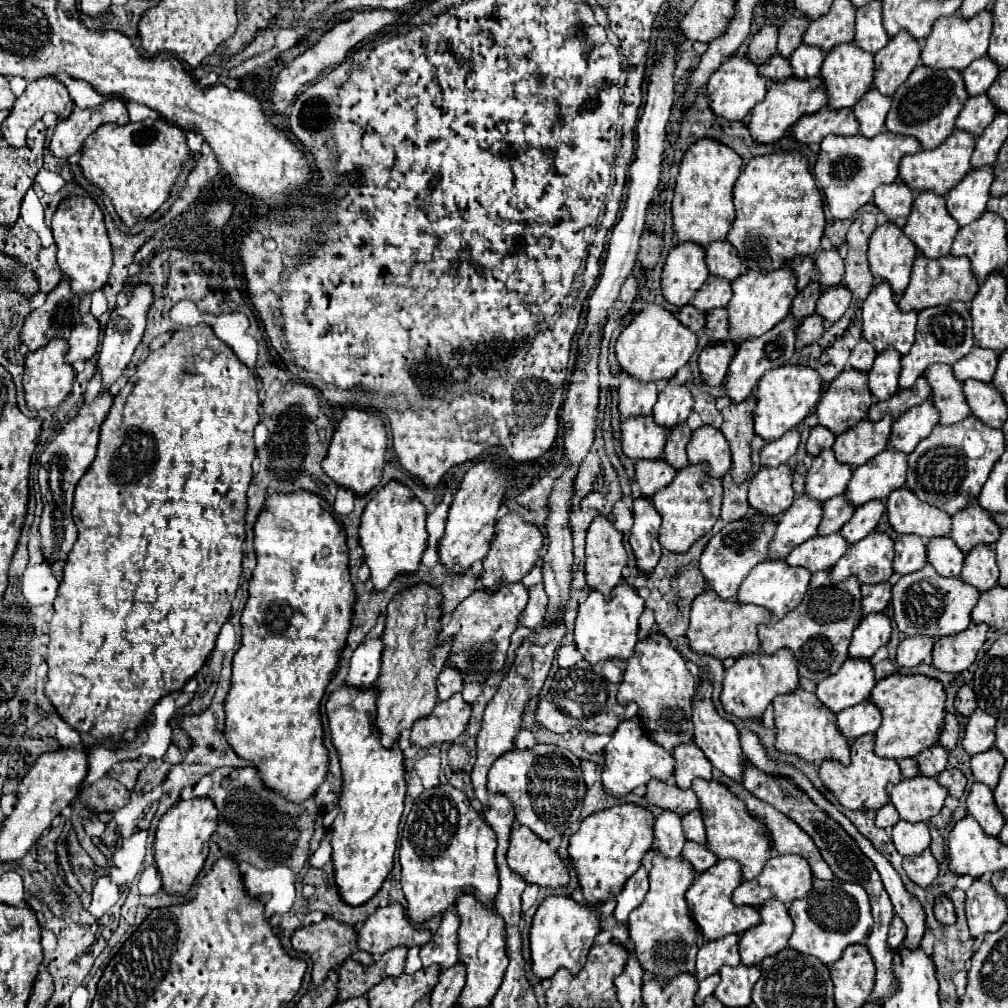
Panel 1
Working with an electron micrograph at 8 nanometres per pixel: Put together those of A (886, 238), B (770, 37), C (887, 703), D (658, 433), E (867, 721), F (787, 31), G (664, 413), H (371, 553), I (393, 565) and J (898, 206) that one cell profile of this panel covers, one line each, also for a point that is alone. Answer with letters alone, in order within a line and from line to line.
A
B
C
D
E
F
G
H I
J

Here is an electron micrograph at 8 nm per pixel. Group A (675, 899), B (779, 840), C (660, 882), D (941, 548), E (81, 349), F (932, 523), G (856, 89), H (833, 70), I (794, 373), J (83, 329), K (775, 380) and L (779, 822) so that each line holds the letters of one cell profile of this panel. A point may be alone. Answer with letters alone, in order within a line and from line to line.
A C
B L
D
E J
F
G H
I K

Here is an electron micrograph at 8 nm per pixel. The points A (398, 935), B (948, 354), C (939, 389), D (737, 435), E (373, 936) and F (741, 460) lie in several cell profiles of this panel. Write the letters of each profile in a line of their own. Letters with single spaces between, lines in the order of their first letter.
A E
B
C
D F

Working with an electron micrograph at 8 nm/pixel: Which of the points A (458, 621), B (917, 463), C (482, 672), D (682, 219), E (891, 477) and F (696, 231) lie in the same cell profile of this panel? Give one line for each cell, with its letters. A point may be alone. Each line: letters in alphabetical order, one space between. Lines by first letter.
A C
B
D F
E

